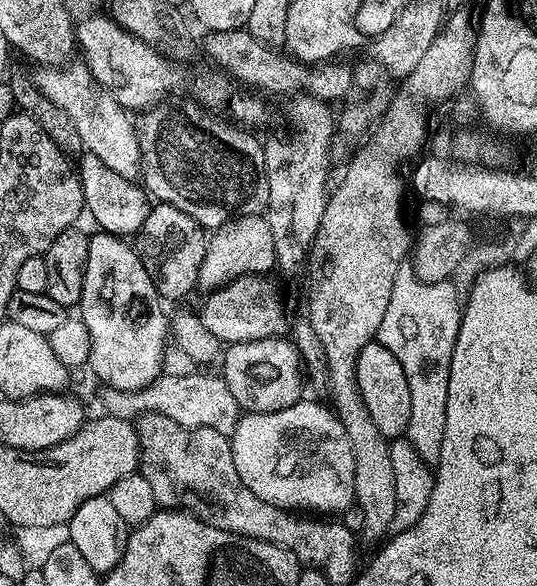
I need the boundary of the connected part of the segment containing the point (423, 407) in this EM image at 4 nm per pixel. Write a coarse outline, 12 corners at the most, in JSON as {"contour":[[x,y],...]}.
{"contour":[[404,265],[376,342],[412,393],[405,438],[437,464],[463,304]]}

